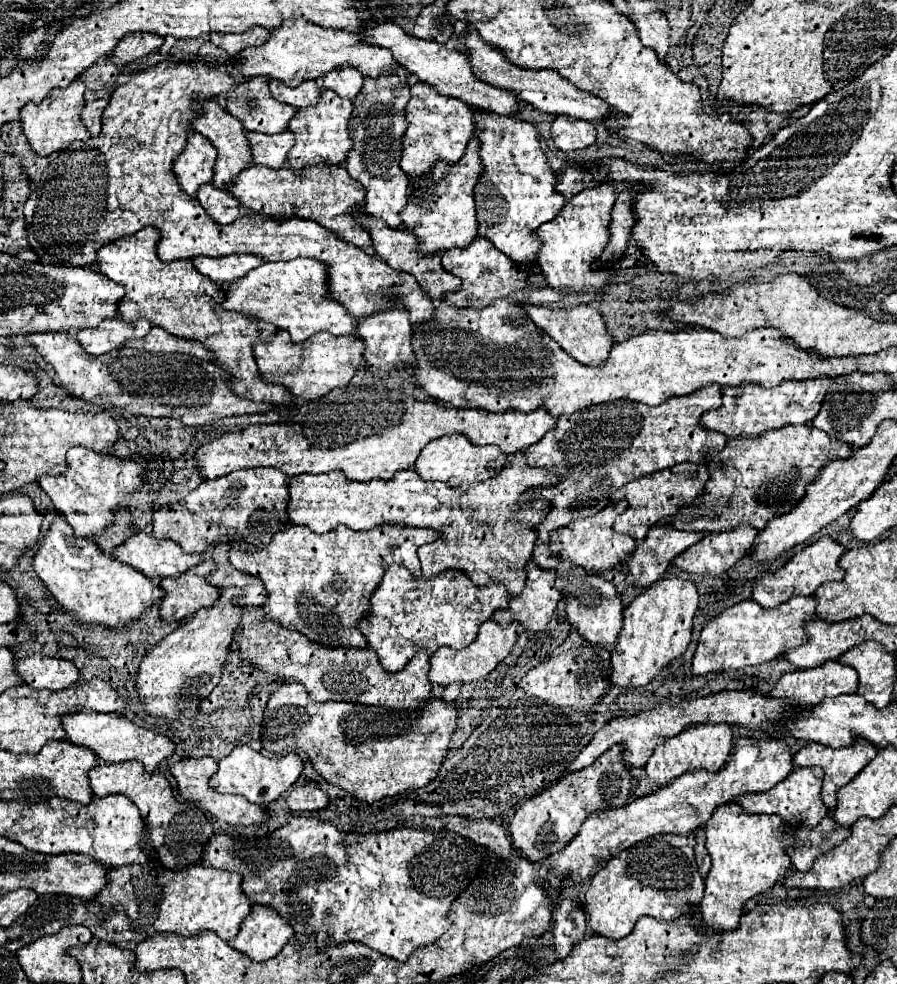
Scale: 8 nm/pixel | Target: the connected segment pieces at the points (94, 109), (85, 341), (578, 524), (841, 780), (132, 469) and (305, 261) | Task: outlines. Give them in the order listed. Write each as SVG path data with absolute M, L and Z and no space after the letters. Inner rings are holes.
M94 100L94 102L88 102L82 110L82 122L84 126L90 130L92 136L96 136L102 128L102 102L100 100Z
M106 318L96 328L78 330L76 338L88 354L106 354L118 346L122 346L130 338L142 338L150 332L152 322L140 318L136 322L124 322L120 318Z
M618 502L618 504L610 504L606 508L602 508L600 512L596 512L594 516L576 520L572 524L568 524L566 528L558 528L550 532L550 542L548 542L548 550L552 552L552 556L562 558L562 560L570 560L576 566L582 566L588 572L600 572L600 570L610 570L614 566L618 566L626 556L630 556L630 552L634 552L636 548L636 540L628 534L618 534L612 528L614 518L626 510L626 502Z
M856 740L850 748L830 748L810 742L794 756L794 766L820 766L824 770L822 800L830 814L836 808L836 790L846 786L874 756L876 748L866 740Z
M74 446L66 454L68 470L60 476L40 476L40 488L50 496L54 508L68 520L76 536L88 538L100 534L112 520L114 510L122 504L122 498L142 484L142 466L116 456L100 454L82 446Z
M296 258L292 262L266 262L234 284L224 284L224 308L242 314L252 314L280 330L288 330L294 342L304 342L316 332L330 332L336 336L354 334L354 316L336 300L326 298L328 266L314 258Z

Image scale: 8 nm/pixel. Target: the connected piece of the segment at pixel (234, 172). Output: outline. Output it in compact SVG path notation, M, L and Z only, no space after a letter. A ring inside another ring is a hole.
M208 102L202 108L202 116L194 120L194 130L200 132L202 136L206 136L212 142L212 146L218 150L212 184L218 186L220 190L228 190L230 180L234 180L242 170L250 168L250 164L252 164L252 152L250 152L250 144L248 144L244 126L238 124L238 120L232 114L228 114L224 108L220 108L216 102Z

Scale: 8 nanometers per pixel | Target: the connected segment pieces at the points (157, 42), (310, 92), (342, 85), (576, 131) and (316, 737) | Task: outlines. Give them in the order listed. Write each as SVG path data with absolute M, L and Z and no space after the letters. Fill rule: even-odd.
M136 32L128 34L120 40L120 44L114 48L114 58L116 62L134 62L162 46L164 38L158 34L146 34L146 32Z
M270 80L270 92L272 96L278 100L278 102L284 102L284 104L290 104L290 106L296 106L296 108L302 108L302 106L314 106L318 100L320 100L320 88L316 84L316 80L308 80L308 82L302 82L300 86L296 88L288 88L284 84L280 84L278 80Z
M338 68L338 72L330 72L330 76L322 78L322 86L336 92L342 98L354 100L364 84L364 76L354 72L352 68Z
M556 116L550 132L556 148L564 152L588 148L596 140L596 128L592 124L580 122L570 116Z
M284 682L266 706L262 720L262 746L268 752L304 752L314 770L328 782L344 788L358 800L374 802L384 796L416 790L432 782L450 752L450 740L456 728L458 708L436 696L424 702L420 710L386 710L384 706L366 706L354 702L314 702L298 682Z

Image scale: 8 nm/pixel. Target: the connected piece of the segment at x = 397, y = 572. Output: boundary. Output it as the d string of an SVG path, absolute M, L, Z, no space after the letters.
M392 564L386 572L378 588L374 590L370 598L370 612L358 622L358 628L366 636L368 644L374 648L374 652L380 658L380 664L388 672L398 672L402 666L408 664L408 660L420 650L426 648L430 654L434 654L440 646L450 646L454 650L466 648L478 634L480 624L486 618L492 618L494 610L508 606L508 590L504 584L486 584L476 586L470 576L462 570L444 570L432 578L416 578L412 576L404 566Z

